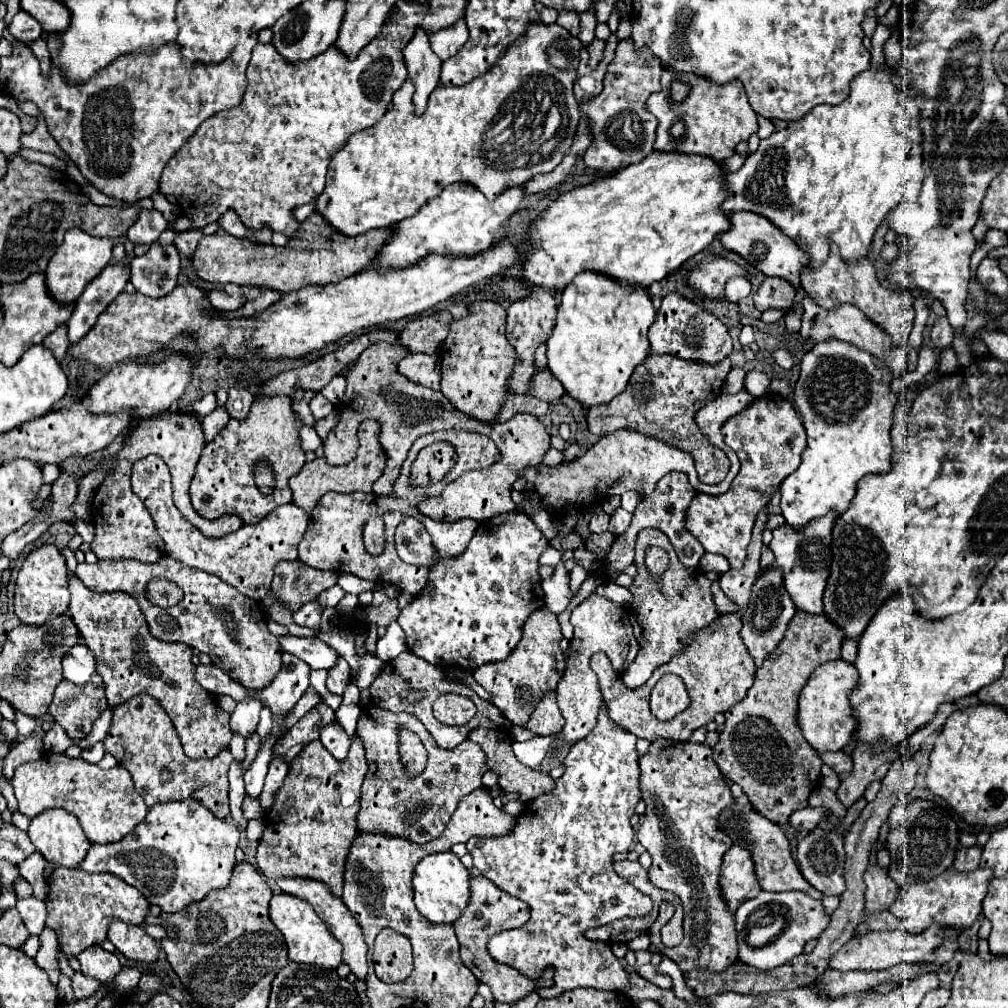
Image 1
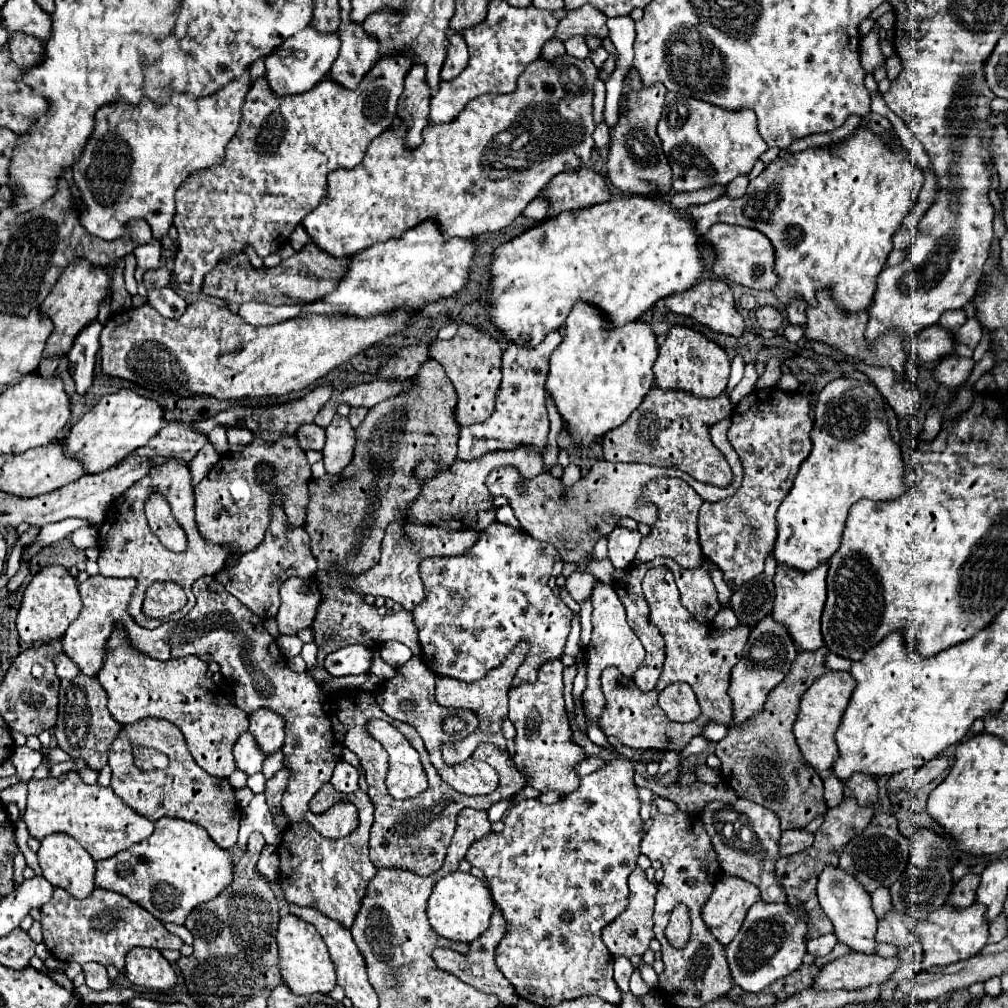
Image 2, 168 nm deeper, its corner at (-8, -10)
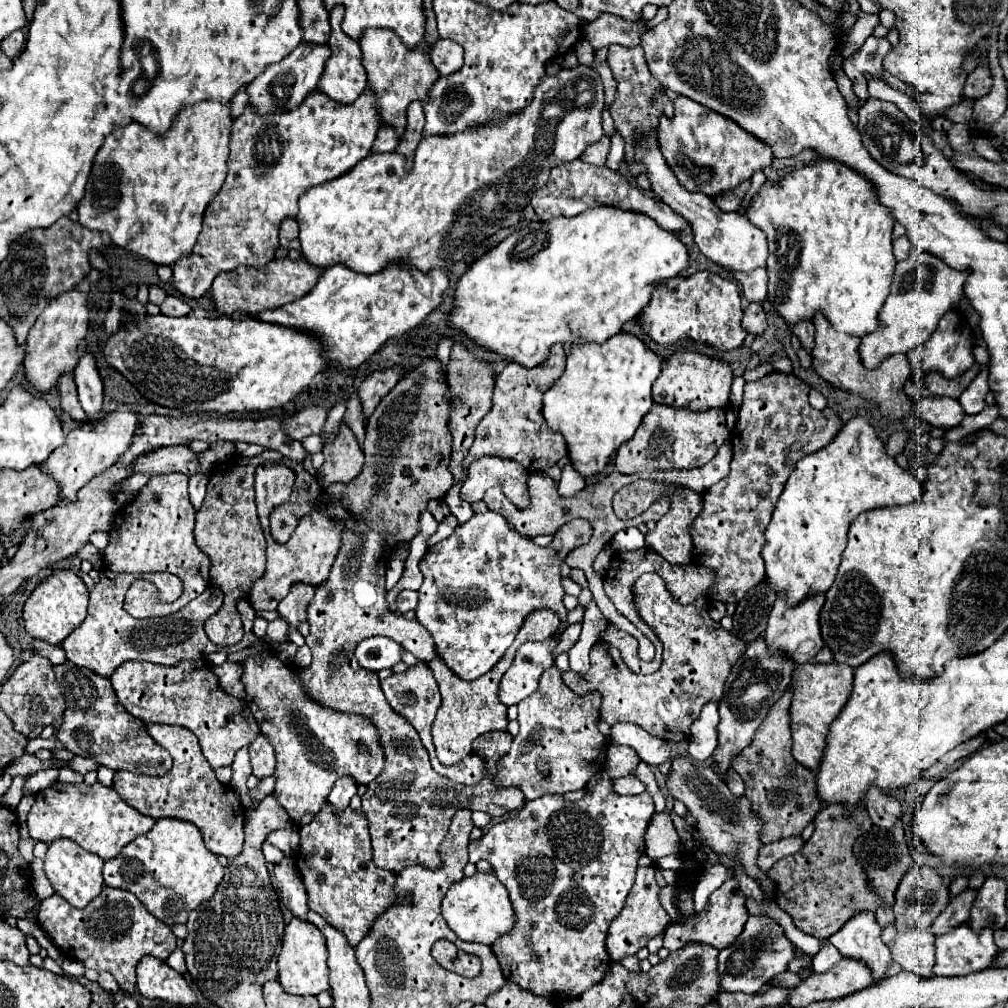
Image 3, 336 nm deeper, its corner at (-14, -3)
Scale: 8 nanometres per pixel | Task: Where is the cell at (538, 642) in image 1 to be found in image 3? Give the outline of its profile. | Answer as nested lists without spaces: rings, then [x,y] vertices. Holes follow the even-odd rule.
[[[551,666],[541,682],[539,688],[525,700],[521,700],[519,706],[519,734],[513,740],[511,750],[501,758],[499,762],[499,772],[497,772],[497,782],[501,786],[519,786],[525,794],[527,800],[541,798],[545,794],[565,794],[573,790],[585,788],[591,776],[595,776],[599,770],[603,770],[605,756],[607,756],[607,746],[609,740],[597,730],[597,720],[599,720],[599,708],[601,705],[601,695],[598,692],[591,692],[589,695],[577,696],[561,678],[561,670],[557,666]],[[539,764],[547,764],[549,772],[543,774],[539,772]]]

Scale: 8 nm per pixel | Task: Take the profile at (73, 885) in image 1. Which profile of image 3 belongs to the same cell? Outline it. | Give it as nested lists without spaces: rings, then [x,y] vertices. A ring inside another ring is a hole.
[[[105,886],[97,898],[93,898],[85,908],[73,908],[69,902],[63,902],[59,894],[53,894],[41,902],[37,924],[45,930],[51,942],[61,950],[63,958],[79,960],[85,968],[97,972],[107,970],[119,982],[123,992],[135,990],[135,966],[137,962],[151,954],[159,960],[175,950],[177,938],[173,930],[157,920],[129,890]]]

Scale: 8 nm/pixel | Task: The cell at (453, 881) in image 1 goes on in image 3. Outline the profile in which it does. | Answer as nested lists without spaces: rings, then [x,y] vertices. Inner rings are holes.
[[[475,872],[473,876],[465,876],[463,880],[451,884],[447,890],[443,902],[441,902],[441,914],[447,922],[447,926],[467,942],[481,942],[481,944],[493,944],[499,934],[505,934],[513,926],[513,910],[509,902],[507,888],[499,882],[495,874],[481,874]]]

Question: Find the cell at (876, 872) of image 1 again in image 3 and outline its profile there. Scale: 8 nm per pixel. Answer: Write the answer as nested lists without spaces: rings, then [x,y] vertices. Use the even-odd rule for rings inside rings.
[[[909,930],[905,934],[897,934],[891,942],[893,960],[903,966],[903,970],[919,974],[919,978],[931,978],[933,968],[933,940],[935,936],[927,930]]]

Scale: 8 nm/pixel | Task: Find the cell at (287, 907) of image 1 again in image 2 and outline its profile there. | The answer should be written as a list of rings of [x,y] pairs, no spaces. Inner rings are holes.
[[[293,915],[281,917],[279,929],[277,929],[277,945],[279,945],[281,979],[291,993],[297,993],[297,995],[329,993],[335,987],[333,961],[325,949],[325,943],[321,941],[321,935],[313,925]]]

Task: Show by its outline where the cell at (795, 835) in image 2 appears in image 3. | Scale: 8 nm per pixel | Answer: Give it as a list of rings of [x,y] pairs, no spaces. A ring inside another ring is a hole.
[[[789,836],[789,838],[775,840],[771,844],[765,844],[763,850],[759,850],[759,868],[769,870],[777,860],[799,852],[803,848],[803,844],[805,844],[805,840],[801,836]]]

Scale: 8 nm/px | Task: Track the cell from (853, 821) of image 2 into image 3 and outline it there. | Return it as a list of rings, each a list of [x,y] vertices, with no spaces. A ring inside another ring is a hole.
[[[829,804],[815,818],[815,832],[809,840],[813,848],[809,848],[809,842],[805,842],[797,854],[781,858],[771,866],[769,874],[779,888],[775,902],[805,934],[815,938],[829,938],[847,922],[851,914],[879,908],[879,898],[867,890],[863,868],[853,858],[855,838],[869,828],[871,818],[865,806],[855,806],[855,810],[847,814],[845,806]]]

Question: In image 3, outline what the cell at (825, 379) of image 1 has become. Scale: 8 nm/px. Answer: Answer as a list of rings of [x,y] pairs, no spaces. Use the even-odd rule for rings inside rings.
[[[853,416],[843,422],[829,446],[801,458],[789,476],[765,532],[767,582],[775,590],[785,590],[789,604],[801,602],[811,592],[827,592],[847,546],[847,530],[853,518],[881,506],[911,504],[919,496],[921,484],[887,454],[869,418]]]

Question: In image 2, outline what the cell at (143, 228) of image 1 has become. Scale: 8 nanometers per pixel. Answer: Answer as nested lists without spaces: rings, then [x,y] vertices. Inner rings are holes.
[[[153,239],[149,245],[141,245],[133,251],[133,255],[137,257],[137,269],[139,273],[145,273],[147,269],[157,269],[159,261],[161,261],[161,253],[159,253],[159,241]]]

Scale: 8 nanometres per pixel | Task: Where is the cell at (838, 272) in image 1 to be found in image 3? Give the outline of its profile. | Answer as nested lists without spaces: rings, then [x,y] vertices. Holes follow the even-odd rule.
[[[821,312],[815,314],[813,324],[815,324],[815,348],[811,352],[813,368],[823,380],[843,390],[851,390],[855,394],[875,400],[881,406],[881,412],[891,420],[903,418],[913,410],[911,398],[903,392],[903,384],[911,376],[911,364],[909,364],[907,354],[893,354],[885,358],[877,368],[869,370],[869,368],[863,368],[863,362],[859,356],[861,338],[851,336],[851,334],[839,334]]]

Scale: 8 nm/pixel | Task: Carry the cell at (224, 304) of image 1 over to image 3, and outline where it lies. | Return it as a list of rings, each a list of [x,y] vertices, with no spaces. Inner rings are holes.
[[[391,262],[375,274],[359,274],[345,264],[335,264],[325,268],[309,294],[291,304],[263,310],[257,318],[317,334],[323,338],[321,342],[331,362],[337,362],[341,368],[355,368],[385,340],[397,338],[421,324],[421,320],[441,304],[447,288],[447,268],[433,268],[425,274],[407,262]]]

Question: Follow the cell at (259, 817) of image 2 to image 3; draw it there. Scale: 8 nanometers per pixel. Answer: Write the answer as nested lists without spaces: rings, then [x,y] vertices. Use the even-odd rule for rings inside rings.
[[[287,828],[287,830],[273,830],[267,840],[271,844],[275,844],[279,850],[283,850],[287,856],[293,856],[295,850],[299,848],[299,832],[295,828]]]

